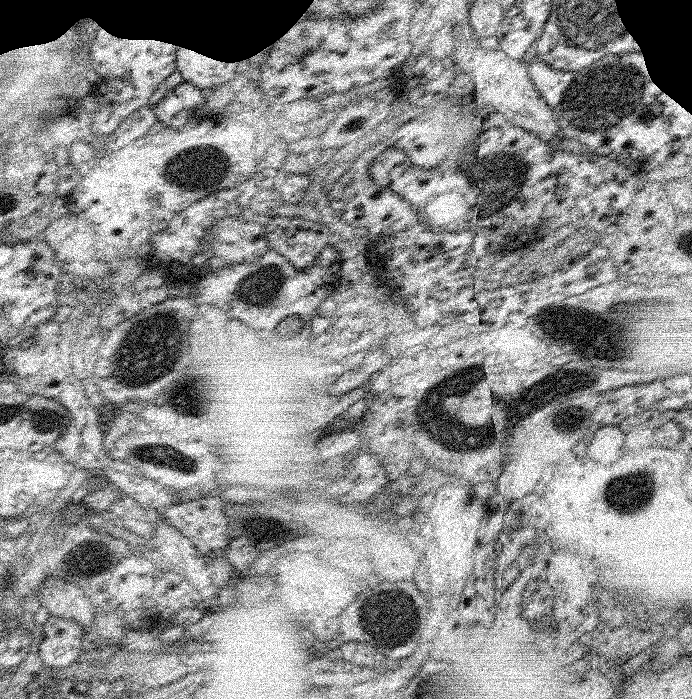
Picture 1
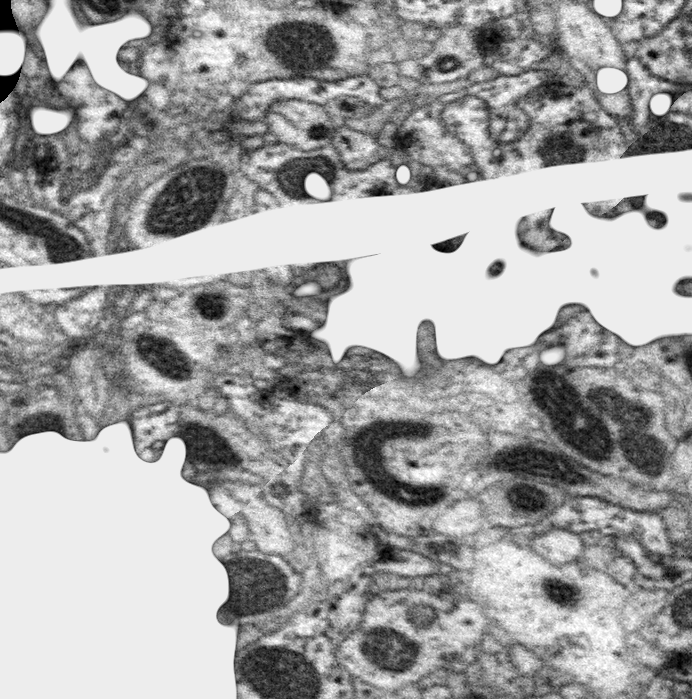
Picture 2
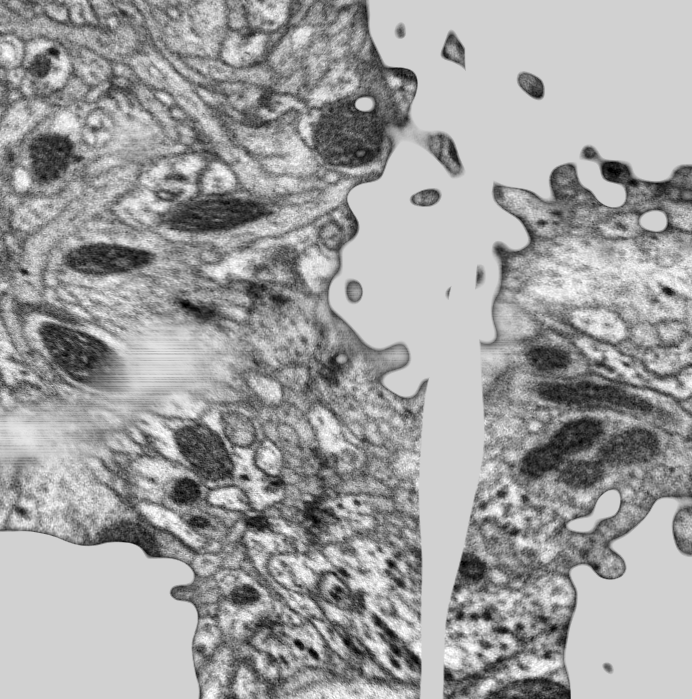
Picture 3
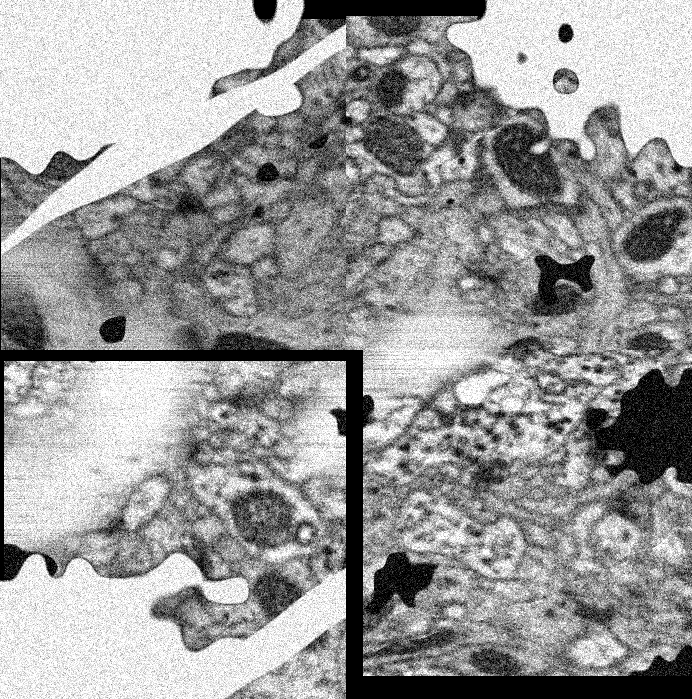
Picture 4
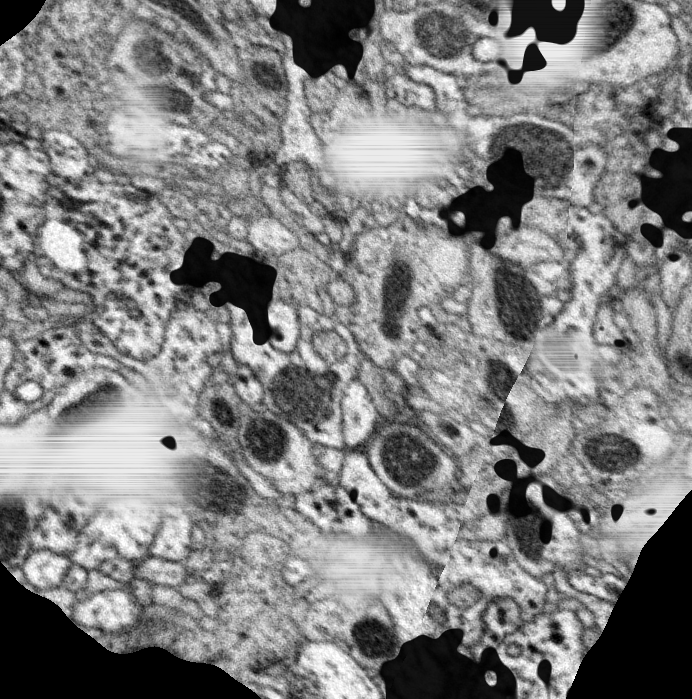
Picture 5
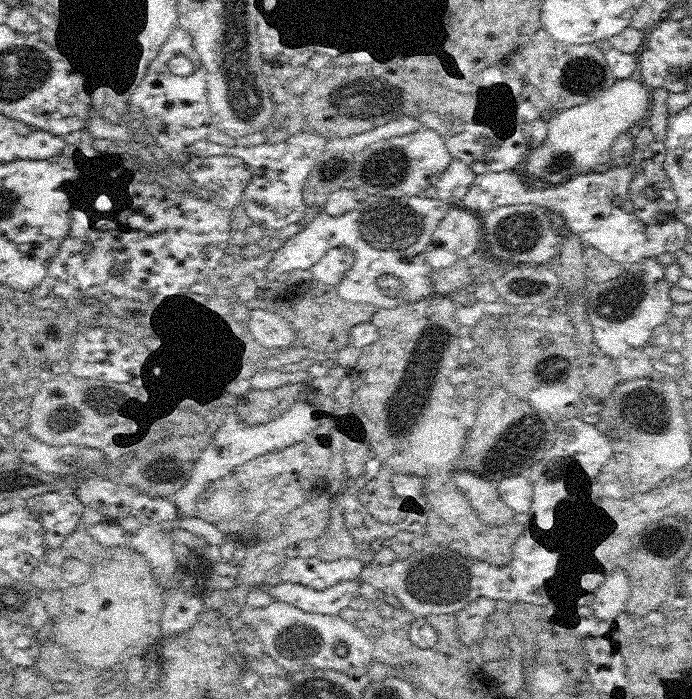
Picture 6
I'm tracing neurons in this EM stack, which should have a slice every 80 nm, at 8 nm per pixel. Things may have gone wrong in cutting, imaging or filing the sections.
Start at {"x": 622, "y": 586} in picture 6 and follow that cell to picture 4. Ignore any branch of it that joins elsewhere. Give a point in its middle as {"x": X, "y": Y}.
{"x": 254, "y": 243}

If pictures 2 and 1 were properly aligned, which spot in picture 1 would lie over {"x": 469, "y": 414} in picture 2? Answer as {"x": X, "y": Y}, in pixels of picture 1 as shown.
{"x": 498, "y": 373}

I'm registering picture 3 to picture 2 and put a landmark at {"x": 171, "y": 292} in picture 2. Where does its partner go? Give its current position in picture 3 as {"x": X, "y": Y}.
{"x": 73, "y": 309}

